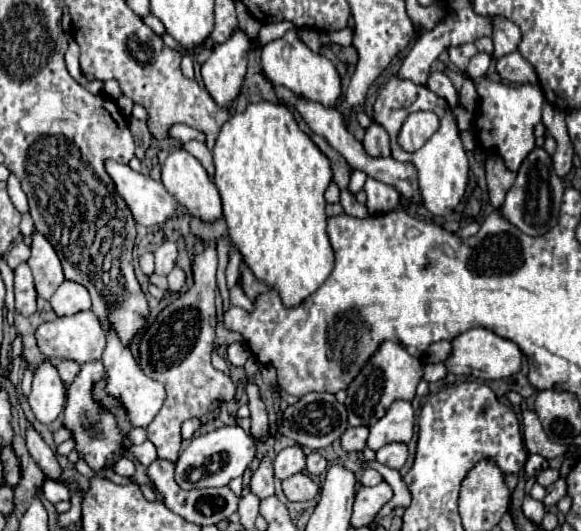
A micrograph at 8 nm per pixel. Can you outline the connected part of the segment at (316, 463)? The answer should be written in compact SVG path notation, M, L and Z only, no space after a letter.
M312 452L310 456L308 456L308 466L306 466L306 470L308 470L308 474L312 474L312 476L320 476L320 474L324 474L326 472L326 460L318 454L318 452Z

